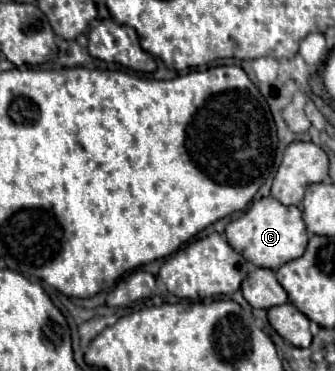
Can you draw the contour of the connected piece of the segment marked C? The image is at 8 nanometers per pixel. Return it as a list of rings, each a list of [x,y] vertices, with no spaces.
[[[262,197],[258,201],[252,201],[246,213],[226,225],[226,237],[230,247],[234,247],[234,251],[238,251],[246,261],[256,267],[270,267],[272,271],[280,269],[292,259],[298,259],[308,243],[308,231],[302,221],[300,209],[286,207],[274,197]]]

